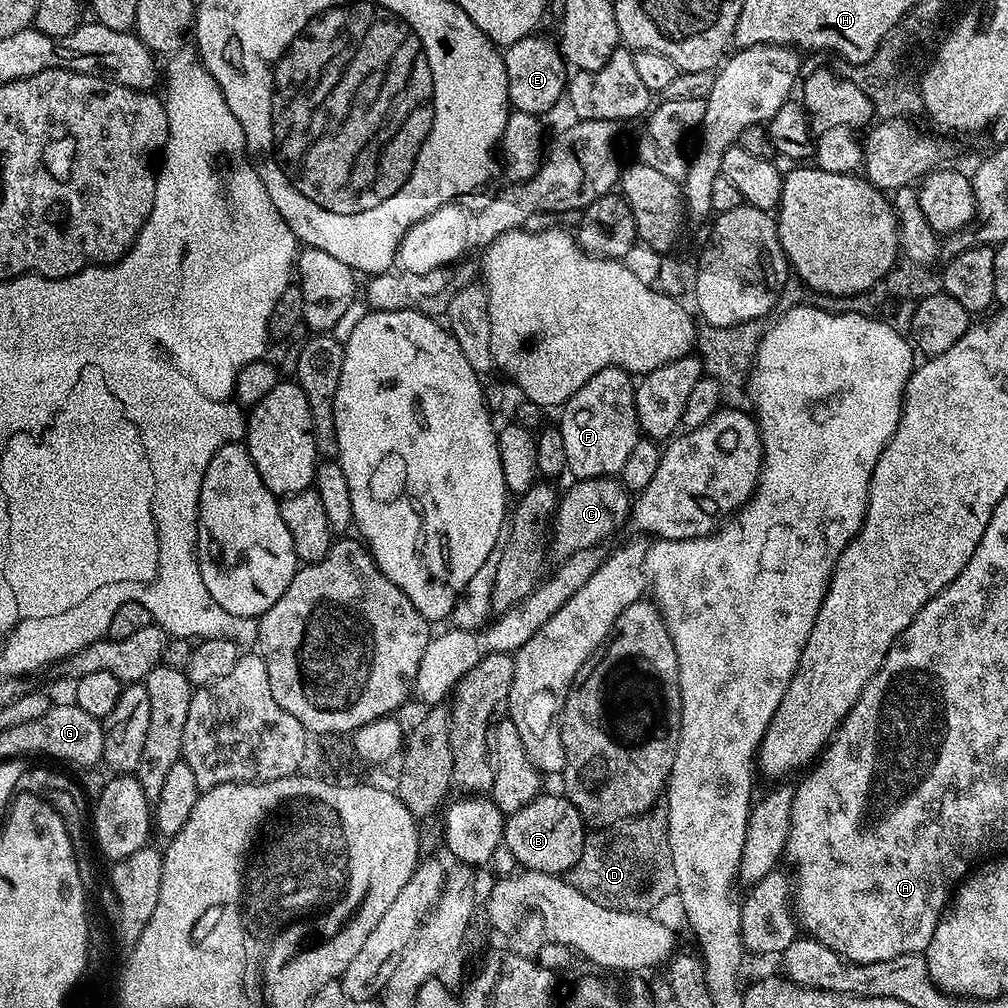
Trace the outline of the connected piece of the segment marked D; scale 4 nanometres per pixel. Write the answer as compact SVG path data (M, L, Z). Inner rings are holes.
M653 806L641 816L633 816L625 821L613 832L608 830L591 831L584 840L582 854L578 861L564 874L565 880L570 886L581 891L588 897L601 902L609 902L613 907L626 909L641 914L651 913L660 902L666 898L672 898L677 890L678 877L675 873L673 859L669 848L669 822L668 809L664 806ZM652 873L655 882L647 890L639 891L640 882L644 874Z

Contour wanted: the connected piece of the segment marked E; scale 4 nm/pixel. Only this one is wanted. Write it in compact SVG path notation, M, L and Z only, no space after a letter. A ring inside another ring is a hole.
M533 34L503 49L506 78L508 79L508 103L517 112L543 117L556 103L561 103L566 92L566 65L555 39L547 40L541 34Z

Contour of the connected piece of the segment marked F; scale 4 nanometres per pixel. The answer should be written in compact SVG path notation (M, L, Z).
M603 368L582 390L578 390L562 406L564 412L558 421L562 434L562 446L566 446L567 471L573 472L576 480L593 480L599 476L615 477L626 466L626 458L630 450L634 450L636 443L642 439L638 414L636 413L636 384L629 373L620 368Z

